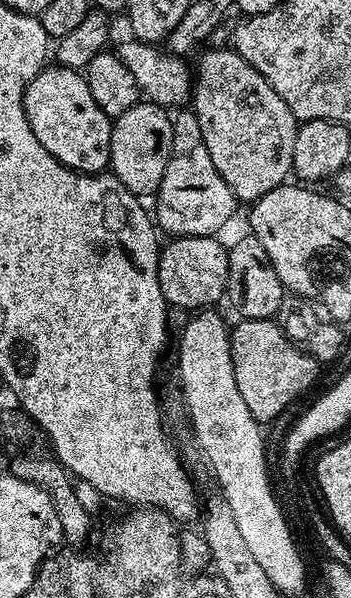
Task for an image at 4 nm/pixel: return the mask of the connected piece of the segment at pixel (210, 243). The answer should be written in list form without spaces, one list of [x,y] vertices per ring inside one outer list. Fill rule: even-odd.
[[[193,235],[192,237],[171,237],[160,248],[159,266],[157,267],[157,279],[161,283],[161,295],[165,295],[168,306],[179,309],[191,309],[187,311],[207,311],[220,300],[224,300],[227,292],[227,280],[229,279],[229,252],[228,246],[219,242],[218,236],[206,237],[205,235]]]

